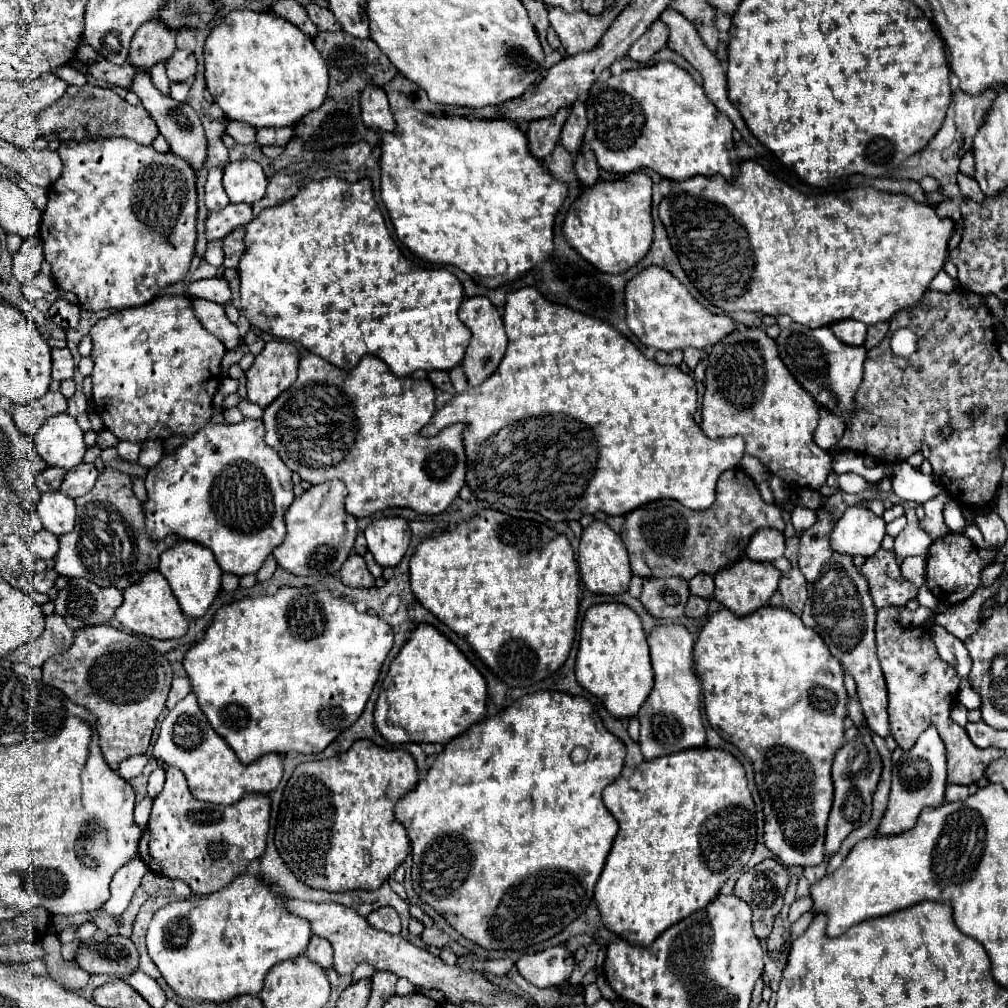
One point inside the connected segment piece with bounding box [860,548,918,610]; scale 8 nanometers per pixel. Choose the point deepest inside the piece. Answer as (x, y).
(887, 586)

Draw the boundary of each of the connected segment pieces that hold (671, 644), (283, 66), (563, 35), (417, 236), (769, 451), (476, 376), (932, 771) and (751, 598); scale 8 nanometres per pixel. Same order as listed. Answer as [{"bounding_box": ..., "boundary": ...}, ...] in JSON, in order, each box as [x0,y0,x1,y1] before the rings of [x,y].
[{"bounding_box":[638,624,706,760],"boundary":[[[682,624],[656,626],[648,636],[648,644],[654,668],[654,688],[638,714],[644,758],[654,760],[690,748],[704,748],[706,730],[700,712],[702,688],[694,664],[694,636]]]},{"bounding_box":[204,10,328,144],"boundary":[[[234,10],[230,12],[208,36],[204,46],[206,60],[206,88],[214,96],[214,102],[230,118],[228,134],[238,144],[254,144],[256,128],[280,128],[300,122],[308,112],[322,106],[328,90],[328,68],[324,58],[314,48],[310,36],[306,36],[294,24],[274,16],[272,12]]]},{"bounding_box":[548,4,622,56],"boundary":[[[612,4],[612,8],[606,10],[602,16],[590,16],[582,10],[568,14],[562,8],[550,8],[548,18],[550,18],[550,26],[556,30],[566,54],[574,56],[578,52],[586,52],[586,50],[594,48],[620,10],[622,10],[620,6]]]},{"bounding_box":[380,108,568,288],"boundary":[[[408,108],[394,114],[396,130],[380,132],[382,200],[390,212],[400,242],[418,258],[432,264],[452,264],[486,288],[518,280],[554,252],[554,220],[568,186],[554,180],[530,154],[526,134],[510,120],[468,120],[432,116]]]},{"bounding_box":[700,326,832,490],"boundary":[[[740,326],[708,354],[700,430],[708,438],[742,436],[746,454],[758,458],[790,488],[820,490],[832,472],[832,454],[818,448],[814,430],[820,414],[812,396],[778,358],[776,342],[762,328]]]},{"bounding_box":[458,296,508,386],"boundary":[[[474,296],[474,298],[468,298],[462,302],[460,306],[460,312],[458,312],[460,320],[468,326],[468,330],[472,332],[472,338],[470,338],[470,344],[466,348],[466,356],[462,360],[462,370],[468,378],[468,384],[470,386],[478,386],[482,384],[488,376],[492,376],[500,364],[500,360],[504,358],[504,352],[506,352],[506,346],[508,346],[508,336],[504,332],[504,326],[502,326],[502,318],[498,314],[498,310],[494,308],[494,304],[484,298],[484,296]]]},{"bounding_box":[876,728,946,836],"boundary":[[[928,728],[912,750],[902,756],[902,760],[896,764],[896,770],[892,768],[892,790],[888,808],[876,828],[876,836],[896,836],[902,834],[918,822],[918,816],[924,808],[938,808],[944,802],[944,788],[946,788],[946,746],[942,746],[942,740],[936,732],[936,728]]]},{"bounding_box":[714,558,782,616],"boundary":[[[742,558],[738,560],[736,564],[732,564],[730,568],[724,568],[722,572],[718,572],[714,576],[714,582],[716,582],[716,592],[714,592],[714,598],[726,606],[728,610],[732,610],[734,614],[738,616],[746,616],[762,606],[768,604],[770,596],[776,592],[778,588],[778,580],[780,580],[782,572],[776,570],[770,562],[754,562],[754,560],[748,560],[748,558]]]}]

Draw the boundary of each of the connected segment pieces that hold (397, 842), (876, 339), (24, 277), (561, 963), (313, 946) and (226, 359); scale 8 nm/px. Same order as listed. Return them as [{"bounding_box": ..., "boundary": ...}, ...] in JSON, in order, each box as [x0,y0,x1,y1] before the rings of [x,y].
[{"bounding_box":[276,740,418,892],"boundary":[[[356,740],[352,744],[352,748],[340,756],[332,756],[332,758],[326,758],[326,760],[314,760],[314,762],[304,762],[304,764],[298,764],[294,774],[290,776],[286,788],[284,788],[284,796],[282,796],[282,804],[280,804],[280,812],[278,812],[278,822],[276,822],[276,848],[282,856],[282,860],[286,862],[286,866],[290,868],[290,872],[294,872],[294,876],[304,882],[306,886],[310,888],[316,888],[316,890],[326,890],[326,892],[346,892],[346,890],[378,890],[384,880],[390,878],[390,874],[406,860],[408,856],[408,836],[406,836],[406,830],[404,826],[396,820],[394,816],[394,804],[406,794],[410,792],[418,782],[418,772],[416,772],[416,762],[414,758],[406,752],[406,750],[386,750],[386,748],[380,748],[376,746],[374,742],[370,740]]]},{"bounding_box":[864,322,888,350],"boundary":[[[882,322],[882,324],[874,324],[874,326],[868,326],[868,338],[864,342],[864,348],[870,350],[874,346],[880,344],[880,340],[886,336],[888,332],[888,322]]]},{"bounding_box":[12,236,44,284],"boundary":[[[32,236],[22,242],[22,248],[12,258],[12,274],[20,284],[30,284],[32,278],[40,272],[40,264],[44,262],[44,248],[40,236]]]},{"bounding_box":[516,946,574,988],"boundary":[[[560,946],[546,948],[540,954],[526,954],[516,962],[520,976],[538,988],[560,986],[574,970],[574,956]]]},{"bounding_box":[306,936,332,970],"boundary":[[[312,936],[310,944],[308,944],[308,948],[306,948],[306,956],[308,956],[312,962],[320,964],[324,970],[332,968],[332,946],[330,946],[328,940],[324,940],[324,938],[320,938],[320,936]]]},{"bounding_box":[221,340,248,378],"boundary":[[[244,340],[241,342],[241,348],[240,352],[234,353],[227,351],[225,352],[222,362],[221,362],[221,370],[222,370],[222,378],[228,377],[228,371],[229,368],[235,364],[238,363],[243,355],[248,354],[248,350],[246,350],[246,346],[244,346]]]}]

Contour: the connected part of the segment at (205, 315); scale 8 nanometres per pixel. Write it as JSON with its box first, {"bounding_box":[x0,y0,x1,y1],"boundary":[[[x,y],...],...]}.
{"bounding_box":[192,298,240,350],"boundary":[[[192,298],[192,304],[198,320],[206,326],[206,330],[212,332],[226,346],[226,350],[236,350],[240,344],[240,332],[238,326],[226,318],[224,308],[198,298]]]}

